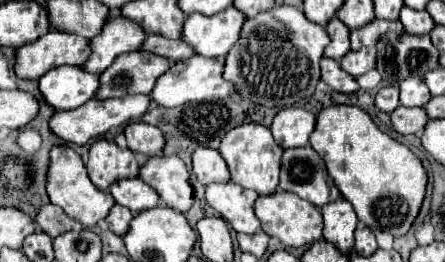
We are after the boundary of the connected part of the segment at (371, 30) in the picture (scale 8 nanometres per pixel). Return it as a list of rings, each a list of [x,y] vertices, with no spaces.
[[[375,18],[371,24],[357,28],[357,30],[351,30],[351,50],[359,50],[361,46],[373,46],[387,32],[403,34],[403,24],[399,24],[399,20]]]

